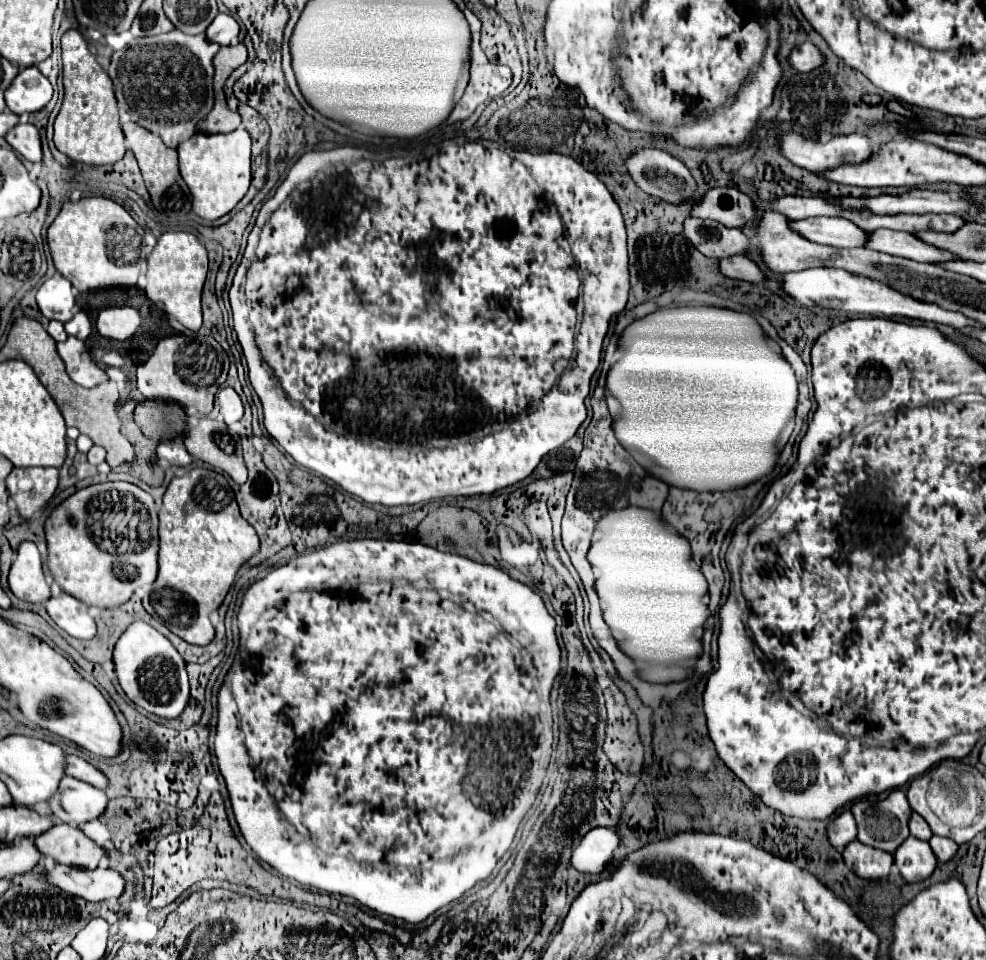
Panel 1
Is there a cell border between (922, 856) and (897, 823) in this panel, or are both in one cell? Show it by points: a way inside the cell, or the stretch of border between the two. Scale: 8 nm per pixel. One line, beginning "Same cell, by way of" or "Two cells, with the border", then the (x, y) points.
Two cells, with the border (893, 854), (895, 854), (895, 851), (910, 836)

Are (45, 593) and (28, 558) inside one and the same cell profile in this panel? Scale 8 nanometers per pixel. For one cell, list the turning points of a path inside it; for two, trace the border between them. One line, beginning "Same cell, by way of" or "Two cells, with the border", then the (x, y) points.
Same cell, by way of (36, 574)

